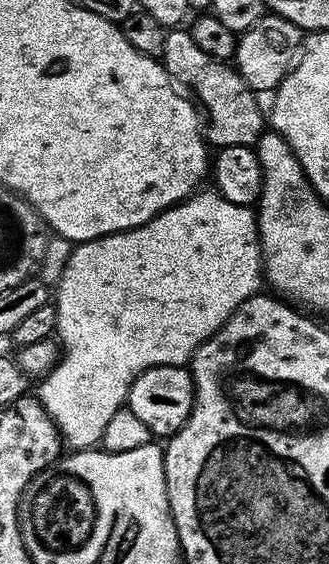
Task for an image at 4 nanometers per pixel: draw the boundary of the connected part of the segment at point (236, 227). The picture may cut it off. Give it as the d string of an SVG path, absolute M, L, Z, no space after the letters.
M200 189L188 199L181 200L174 207L167 207L158 215L149 220L145 225L134 227L128 231L118 231L100 239L90 239L84 243L76 243L71 248L71 256L65 265L63 276L58 281L53 291L53 302L57 309L57 339L65 348L55 368L49 374L42 376L37 392L39 404L49 413L49 417L59 426L59 434L63 436L66 446L71 449L91 449L103 435L102 450L128 451L141 449L141 445L152 442L153 436L145 424L134 416L126 407L127 394L145 369L154 367L182 367L190 364L197 348L205 341L209 341L229 321L229 317L238 309L246 299L260 290L264 282L263 254L259 248L259 220L256 212L250 207L233 205L233 201L225 201L218 191L214 189Z

